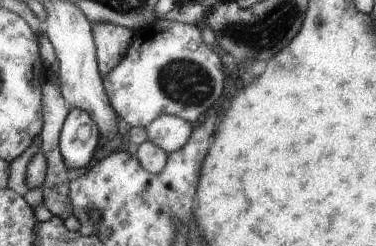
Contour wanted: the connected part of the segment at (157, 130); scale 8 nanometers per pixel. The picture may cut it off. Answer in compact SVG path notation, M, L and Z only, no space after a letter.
M163 115L144 127L149 140L162 148L168 155L182 149L193 136L195 125L187 119Z

